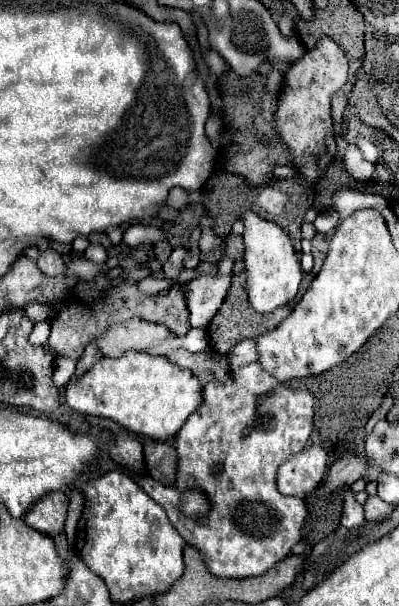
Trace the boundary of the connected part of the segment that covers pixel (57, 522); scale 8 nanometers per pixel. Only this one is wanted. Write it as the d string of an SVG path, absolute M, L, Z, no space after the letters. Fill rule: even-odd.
M54 491L42 497L38 503L34 503L22 517L22 521L38 529L40 533L56 537L58 533L64 531L66 511L68 511L68 497L62 491Z

